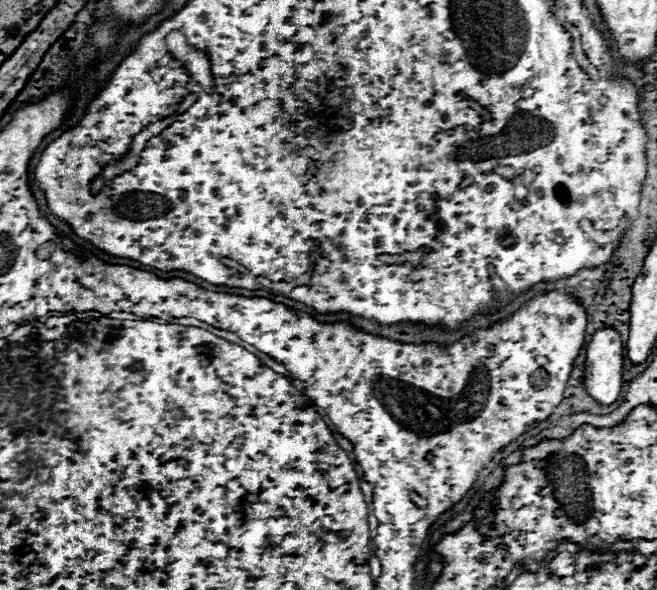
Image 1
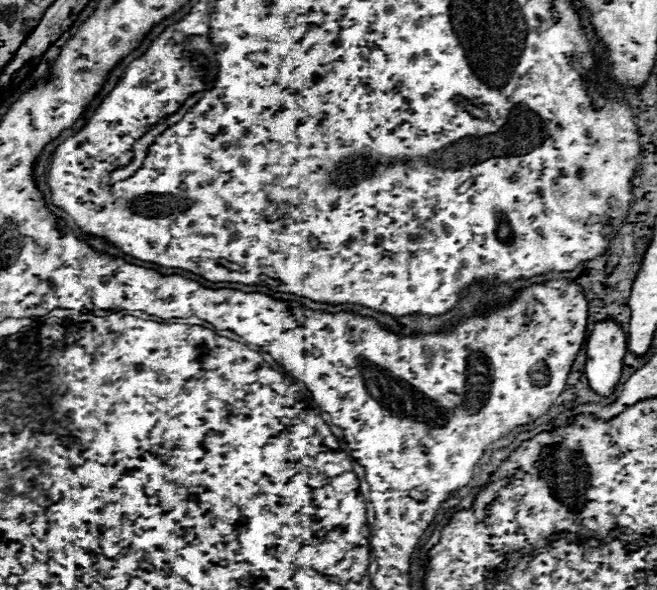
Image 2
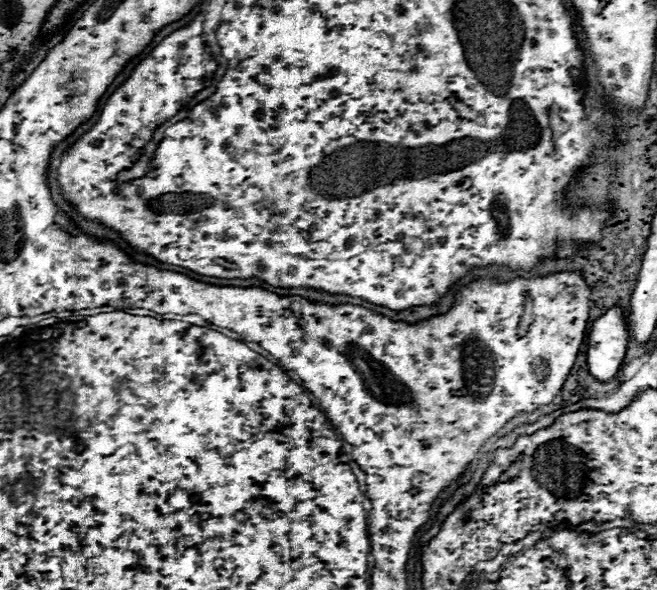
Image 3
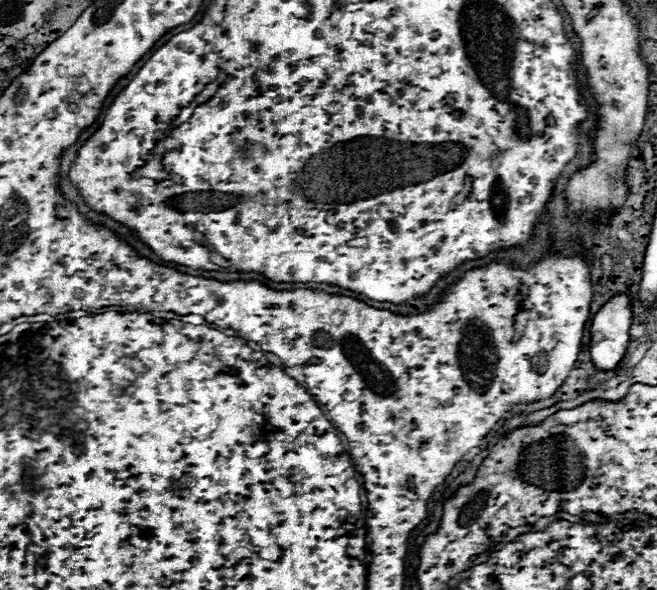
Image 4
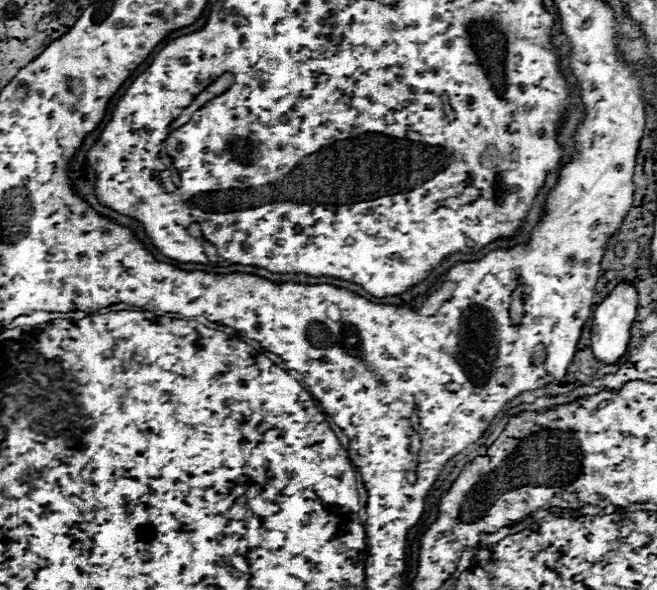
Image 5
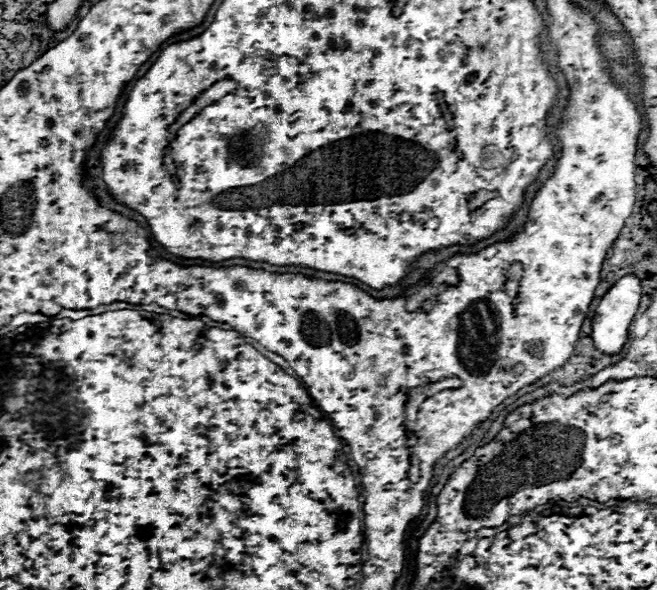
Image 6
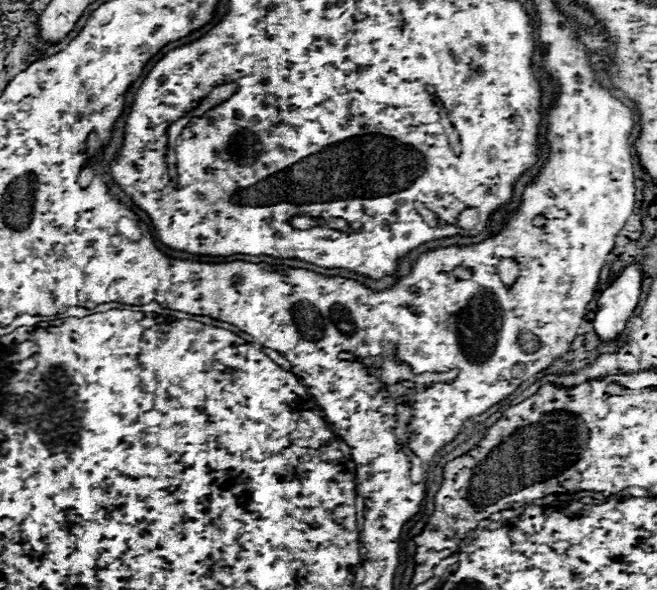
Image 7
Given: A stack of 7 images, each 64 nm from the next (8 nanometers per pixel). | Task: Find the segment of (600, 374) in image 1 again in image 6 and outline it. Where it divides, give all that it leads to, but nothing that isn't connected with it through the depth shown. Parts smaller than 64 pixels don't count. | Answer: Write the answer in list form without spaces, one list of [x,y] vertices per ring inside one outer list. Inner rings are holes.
[[[624,276],[602,296],[592,318],[592,340],[598,352],[614,356],[624,348],[624,344],[628,342],[628,328],[638,312],[640,290],[640,280],[636,276]]]

